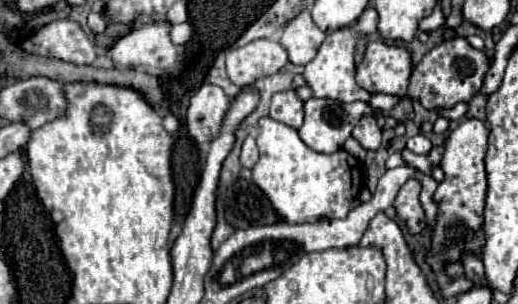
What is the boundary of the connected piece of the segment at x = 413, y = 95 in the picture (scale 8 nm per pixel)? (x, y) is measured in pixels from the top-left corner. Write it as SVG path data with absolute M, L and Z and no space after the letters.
M465 38L445 40L429 50L415 66L405 96L411 100L419 100L429 112L435 112L437 108L453 108L457 102L469 102L479 92L489 66L491 60L485 56L485 52L469 46Z

